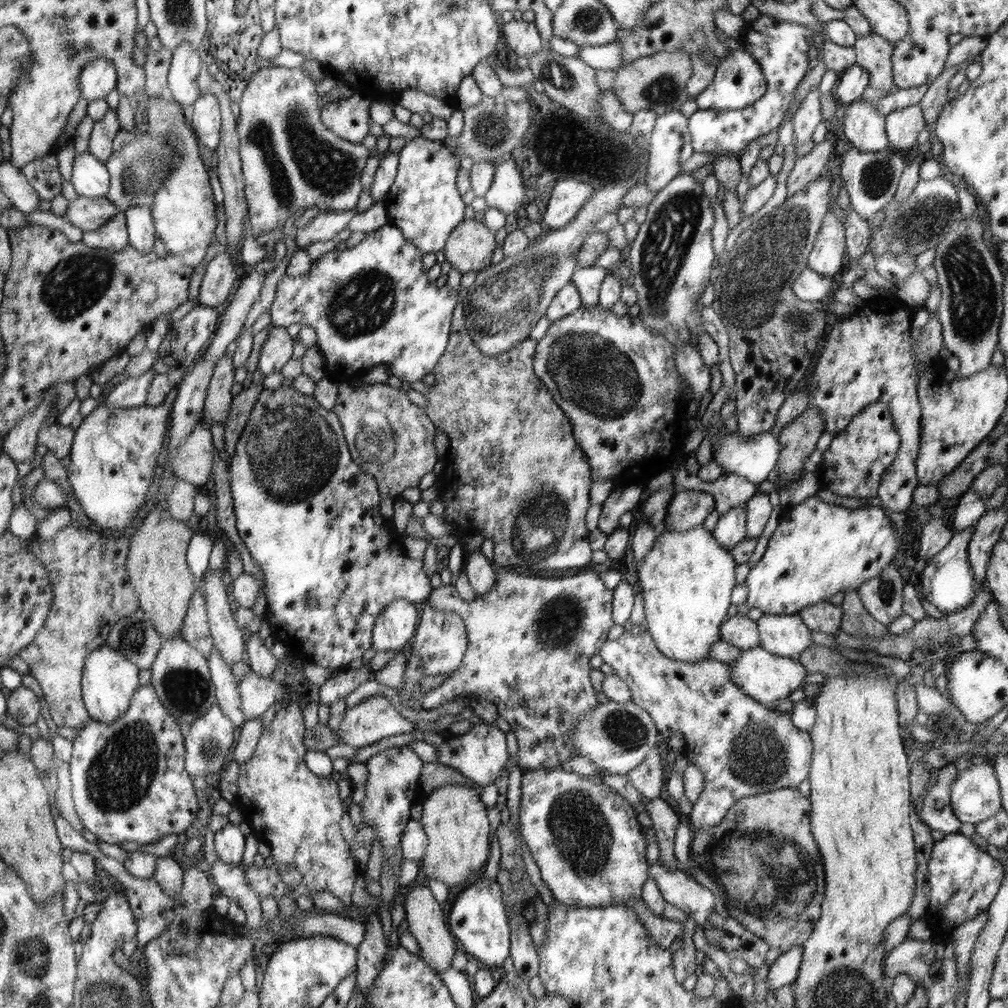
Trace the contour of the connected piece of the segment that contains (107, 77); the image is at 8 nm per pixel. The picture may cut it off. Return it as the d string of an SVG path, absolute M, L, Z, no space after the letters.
M97 58L90 62L80 75L81 96L88 103L92 100L106 99L117 84L116 67L105 58Z

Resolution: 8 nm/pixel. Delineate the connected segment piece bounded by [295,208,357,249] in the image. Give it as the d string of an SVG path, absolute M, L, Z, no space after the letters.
M356 208L349 211L320 210L307 226L296 228L296 245L304 249L312 242L337 240L338 234L346 230L348 222L355 214Z

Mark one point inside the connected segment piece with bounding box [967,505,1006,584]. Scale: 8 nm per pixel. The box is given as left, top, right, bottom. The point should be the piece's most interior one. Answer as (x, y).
(987, 532)

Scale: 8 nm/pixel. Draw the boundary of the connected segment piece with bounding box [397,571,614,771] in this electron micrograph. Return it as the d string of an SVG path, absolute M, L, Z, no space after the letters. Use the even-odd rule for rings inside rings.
M500 572L495 578L496 584L485 596L473 601L464 601L458 594L442 594L442 585L434 589L434 598L430 604L436 610L454 612L465 622L468 631L468 648L465 660L458 670L449 673L442 684L436 688L420 687L420 679L425 676L422 659L409 651L401 688L397 697L402 706L411 708L415 700L421 702L424 711L438 708L440 704L455 698L464 697L467 701L480 696L496 705L498 716L508 721L518 741L518 763L522 770L540 770L560 768L568 758L578 755L574 747L572 728L576 720L584 714L590 714L598 706L597 692L590 681L590 657L598 655L607 634L613 625L612 601L610 590L596 572L580 572L566 577L535 577L516 572Z

